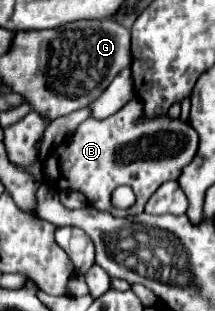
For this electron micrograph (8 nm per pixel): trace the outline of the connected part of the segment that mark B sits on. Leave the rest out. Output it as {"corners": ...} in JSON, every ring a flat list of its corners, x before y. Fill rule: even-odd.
{"corners":[[132,97,120,111,116,111,114,115,110,115,106,119,90,117,84,123,80,123,76,127,76,131,72,133,72,137,66,139,64,143,56,145,52,149,52,153,44,159,44,175,46,175,46,183,50,187,54,187,58,191,64,191,64,189,80,191,86,195,88,203,92,207,96,207,98,211,108,211,116,217,128,217,128,215,142,213,146,201,152,197,152,193,162,183,170,181,170,179,178,179,180,171,194,159,196,151,198,151,198,135,190,123,172,119,168,115,158,115,156,119,148,119,144,115,144,105,140,103,140,99],[120,185,130,185,134,189,136,203,130,209,114,209,114,205,112,205,112,191]]}

